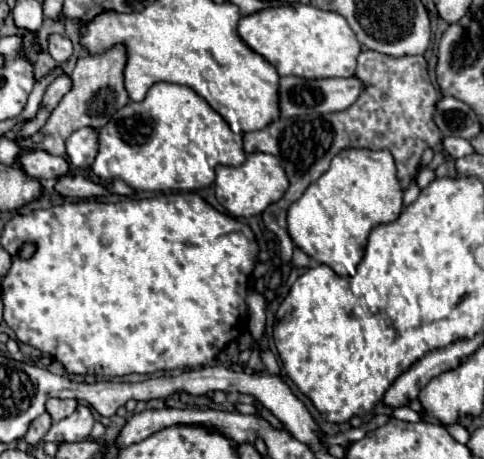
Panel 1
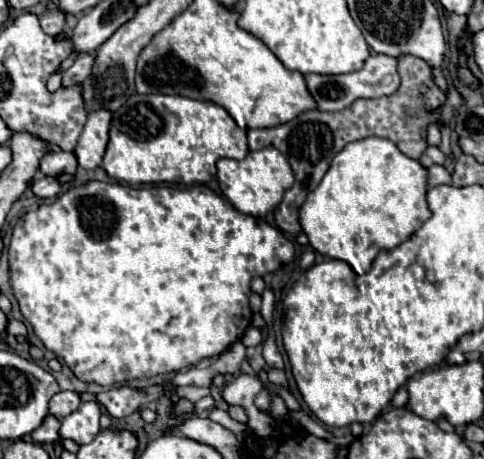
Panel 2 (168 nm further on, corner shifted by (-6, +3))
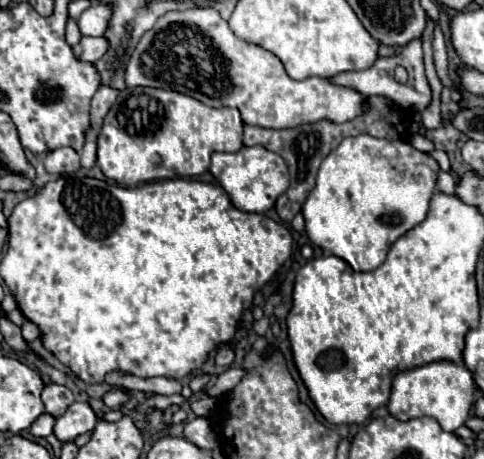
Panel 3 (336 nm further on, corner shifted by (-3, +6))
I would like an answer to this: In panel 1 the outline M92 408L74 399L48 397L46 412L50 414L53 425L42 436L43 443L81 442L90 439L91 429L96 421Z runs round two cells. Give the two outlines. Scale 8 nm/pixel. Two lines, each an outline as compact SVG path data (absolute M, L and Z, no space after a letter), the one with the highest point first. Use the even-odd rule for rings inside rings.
M48 397L46 403L46 412L50 414L53 422L63 420L66 416L70 416L77 409L79 402L74 399L62 399Z
M79 403L77 409L63 420L53 422L50 430L42 436L43 443L81 442L90 439L91 429L96 421L91 413L92 408L86 403Z

